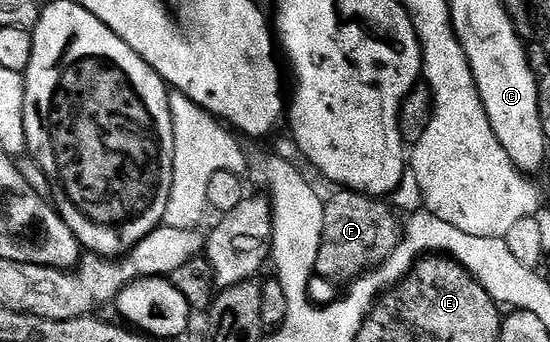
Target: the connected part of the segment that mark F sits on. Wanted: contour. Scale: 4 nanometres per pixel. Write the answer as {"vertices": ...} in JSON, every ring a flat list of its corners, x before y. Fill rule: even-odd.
{"vertices":[[349,190,335,192,338,193,326,200,324,234,314,271,326,280,353,282,359,276,379,268,388,254,396,250,400,239,400,220,398,224,385,199,364,196,361,192]]}

